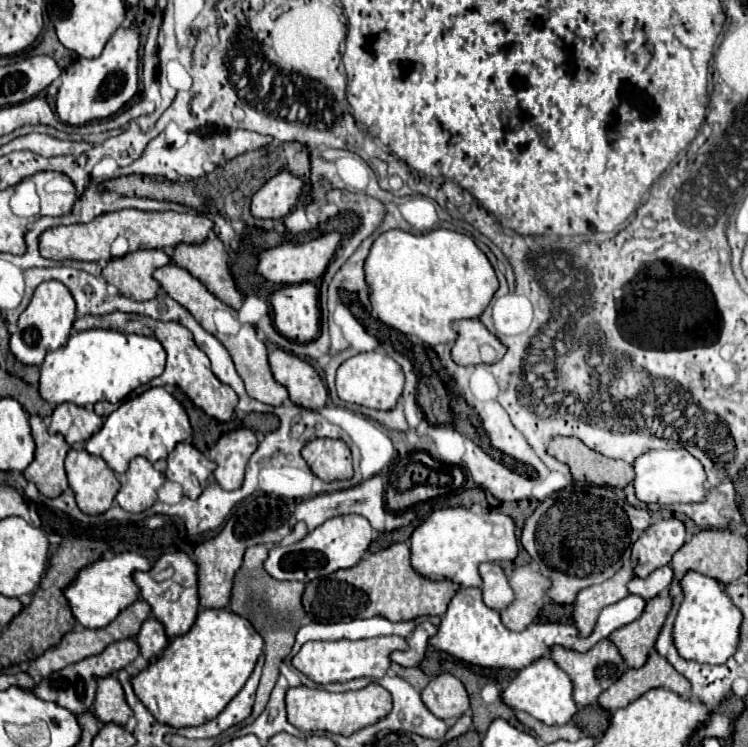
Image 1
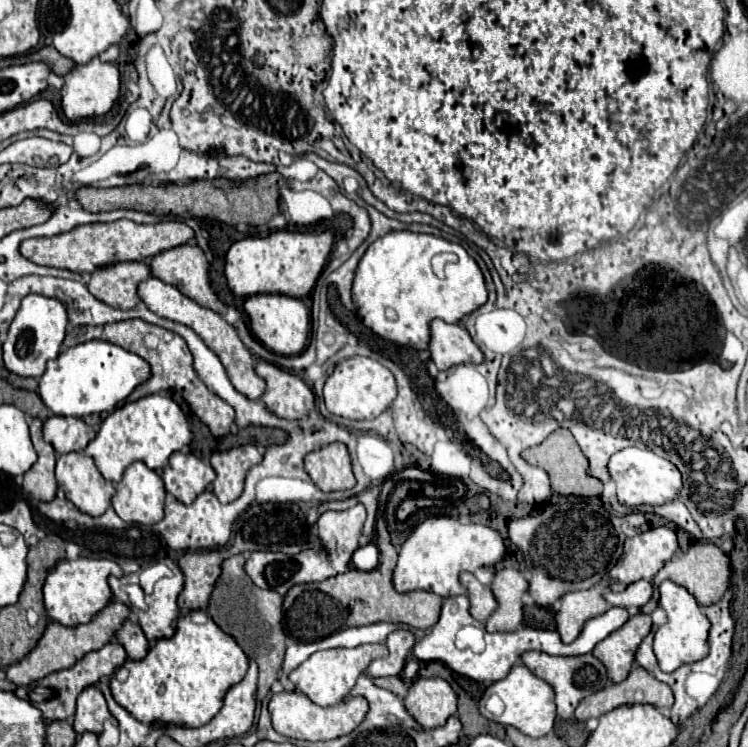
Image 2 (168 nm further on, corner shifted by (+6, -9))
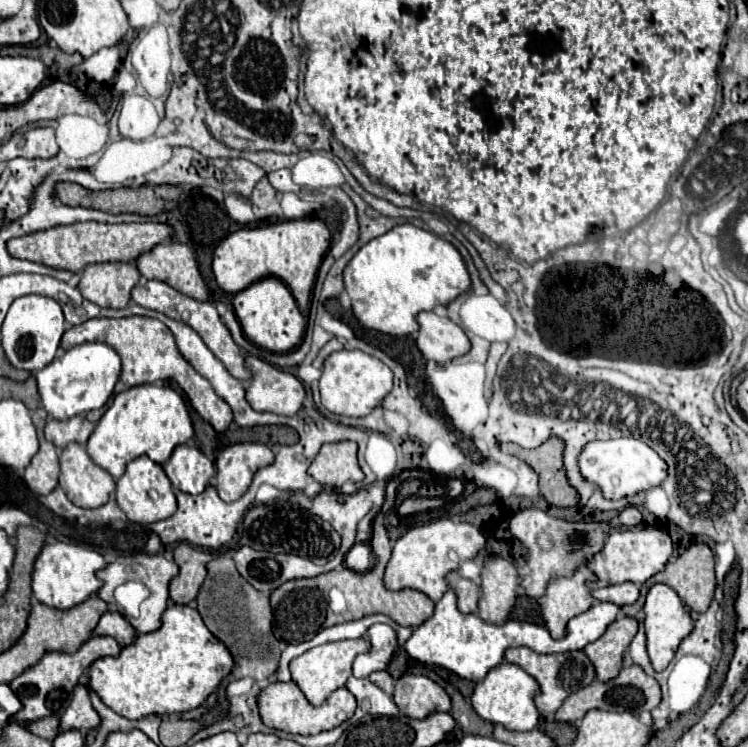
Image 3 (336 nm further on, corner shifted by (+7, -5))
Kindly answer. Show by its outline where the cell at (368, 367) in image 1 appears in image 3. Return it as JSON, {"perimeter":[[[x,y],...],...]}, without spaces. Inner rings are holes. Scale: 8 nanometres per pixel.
{"perimeter":[[[337,351],[325,359],[319,389],[321,389],[321,403],[331,413],[347,417],[365,417],[393,389],[393,373],[383,361],[363,351]]]}

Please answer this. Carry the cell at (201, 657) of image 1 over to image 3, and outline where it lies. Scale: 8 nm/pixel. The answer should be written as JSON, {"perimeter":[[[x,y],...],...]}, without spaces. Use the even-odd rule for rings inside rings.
{"perimeter":[[[171,605],[163,613],[161,629],[137,635],[135,643],[121,649],[119,657],[101,657],[89,667],[91,689],[115,713],[127,719],[151,715],[173,715],[197,709],[211,691],[231,673],[235,661],[203,623],[197,609]]]}

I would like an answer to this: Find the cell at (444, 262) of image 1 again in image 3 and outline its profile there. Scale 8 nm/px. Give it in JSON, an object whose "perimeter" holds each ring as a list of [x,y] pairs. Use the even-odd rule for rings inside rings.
{"perimeter":[[[411,223],[395,225],[385,235],[375,237],[365,247],[361,247],[345,267],[343,279],[345,279],[345,291],[351,297],[353,313],[361,321],[361,325],[393,337],[405,337],[405,335],[417,333],[419,331],[417,315],[421,311],[433,311],[439,305],[447,307],[453,299],[457,299],[459,295],[471,289],[469,271],[465,267],[461,253],[455,249],[455,245]]]}

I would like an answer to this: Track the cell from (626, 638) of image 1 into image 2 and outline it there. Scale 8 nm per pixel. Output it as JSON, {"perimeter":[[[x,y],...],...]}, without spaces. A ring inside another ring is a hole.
{"perimeter":[[[638,613],[592,649],[592,655],[604,663],[610,681],[618,683],[626,679],[634,663],[634,653],[642,639],[648,635],[650,627],[652,627],[650,615]]]}

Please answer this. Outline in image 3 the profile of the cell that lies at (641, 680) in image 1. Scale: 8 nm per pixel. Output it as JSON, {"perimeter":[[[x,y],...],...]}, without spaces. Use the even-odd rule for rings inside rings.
{"perimeter":[[[631,665],[623,667],[621,673],[611,679],[611,681],[593,681],[589,687],[583,687],[581,691],[575,691],[565,699],[565,703],[557,711],[557,721],[567,721],[567,723],[577,723],[585,717],[587,711],[591,709],[607,709],[607,711],[629,711],[633,715],[647,715],[651,709],[655,709],[661,703],[661,687],[655,677],[649,677],[641,667]]]}

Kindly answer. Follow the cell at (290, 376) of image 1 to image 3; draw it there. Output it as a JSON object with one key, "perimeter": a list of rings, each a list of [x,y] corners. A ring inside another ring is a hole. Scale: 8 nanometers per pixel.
{"perimeter":[[[253,355],[245,357],[245,365],[253,373],[247,387],[247,401],[255,411],[295,415],[303,407],[305,387],[295,375],[281,371]]]}

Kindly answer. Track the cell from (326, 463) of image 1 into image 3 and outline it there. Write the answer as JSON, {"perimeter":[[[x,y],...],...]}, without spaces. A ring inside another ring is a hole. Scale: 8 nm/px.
{"perimeter":[[[327,443],[309,465],[309,475],[325,487],[341,487],[347,481],[359,485],[363,481],[363,471],[357,463],[357,443]]]}

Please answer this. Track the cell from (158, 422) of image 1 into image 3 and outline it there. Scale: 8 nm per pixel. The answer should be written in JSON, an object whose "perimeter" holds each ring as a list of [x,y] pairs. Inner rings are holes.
{"perimeter":[[[139,385],[113,397],[111,407],[89,437],[87,453],[101,469],[119,479],[131,459],[147,455],[155,463],[165,463],[173,449],[187,443],[191,437],[193,425],[183,397],[171,387]]]}

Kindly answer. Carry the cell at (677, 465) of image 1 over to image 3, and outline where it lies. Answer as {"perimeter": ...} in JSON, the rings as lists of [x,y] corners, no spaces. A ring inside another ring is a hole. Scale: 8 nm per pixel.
{"perimeter":[[[633,437],[589,443],[585,451],[579,455],[579,469],[585,479],[601,487],[607,499],[623,499],[659,487],[669,473],[667,463],[647,443]]]}

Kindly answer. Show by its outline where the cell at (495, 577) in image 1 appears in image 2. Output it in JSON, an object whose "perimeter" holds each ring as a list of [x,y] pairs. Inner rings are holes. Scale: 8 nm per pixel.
{"perimeter":[[[462,573],[460,583],[468,591],[470,615],[474,615],[474,619],[478,619],[478,621],[486,621],[490,617],[490,613],[496,609],[496,599],[494,599],[490,587],[478,583],[478,579],[472,573]]]}

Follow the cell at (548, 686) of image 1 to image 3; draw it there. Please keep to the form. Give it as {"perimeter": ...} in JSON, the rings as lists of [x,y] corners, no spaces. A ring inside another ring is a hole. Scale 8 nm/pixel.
{"perimeter":[[[503,661],[501,665],[493,667],[483,681],[477,683],[471,695],[471,703],[477,715],[483,717],[485,721],[499,723],[513,731],[533,731],[539,723],[539,711],[535,705],[535,697],[539,693],[541,693],[539,683],[527,671],[523,671],[521,667],[513,663]]]}

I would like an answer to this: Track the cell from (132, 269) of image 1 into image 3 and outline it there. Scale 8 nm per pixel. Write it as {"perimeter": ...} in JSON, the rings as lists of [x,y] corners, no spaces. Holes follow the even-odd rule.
{"perimeter":[[[95,263],[83,269],[79,291],[99,307],[123,309],[131,301],[131,289],[139,277],[133,263]]]}

